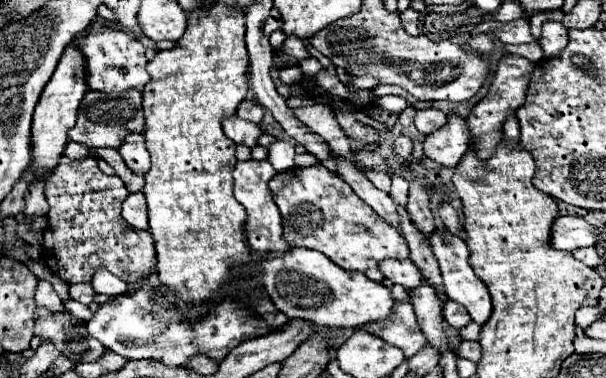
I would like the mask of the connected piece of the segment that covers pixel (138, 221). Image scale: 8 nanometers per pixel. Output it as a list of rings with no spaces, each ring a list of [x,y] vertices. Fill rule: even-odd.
[[[141,192],[129,194],[123,202],[123,218],[137,230],[147,230],[147,202]]]

